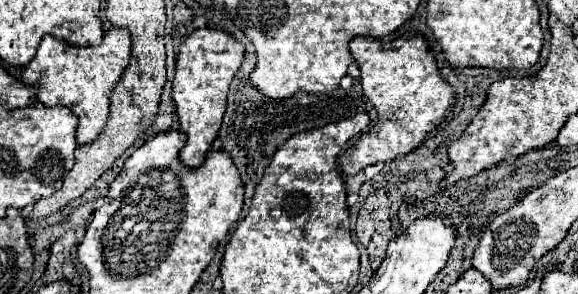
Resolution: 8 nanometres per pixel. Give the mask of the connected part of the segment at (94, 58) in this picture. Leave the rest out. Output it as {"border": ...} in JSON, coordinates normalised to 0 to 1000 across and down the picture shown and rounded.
{"border":[[[194,95],[180,116],[176,150],[156,163],[125,163],[93,122],[76,122],[59,204],[42,231],[38,279],[62,293],[62,340],[73,354],[118,354],[135,401],[135,490],[156,490],[176,449],[187,374],[190,320],[208,279],[225,211],[225,116],[215,95]]]}

